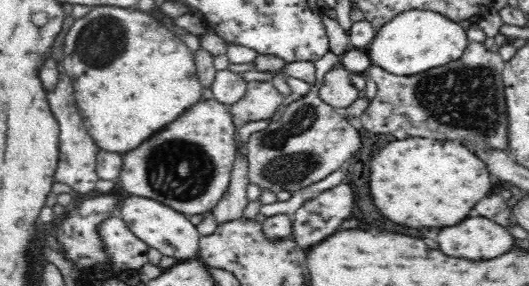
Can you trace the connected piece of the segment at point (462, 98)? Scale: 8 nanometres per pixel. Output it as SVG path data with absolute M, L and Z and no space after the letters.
M469 42L459 59L420 74L393 75L372 64L367 71L377 87L371 92L370 104L359 117L359 125L371 133L386 134L393 133L395 129L405 129L413 137L469 141L473 143L473 149L477 149L477 155L487 149L507 149L509 119L505 115L505 85L501 79L505 62L498 52L487 50L483 43Z

